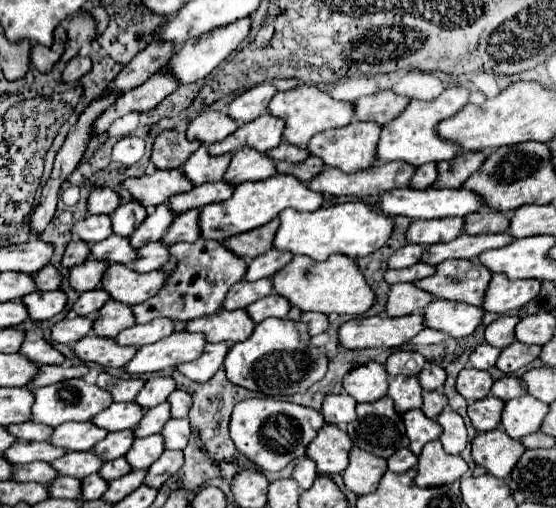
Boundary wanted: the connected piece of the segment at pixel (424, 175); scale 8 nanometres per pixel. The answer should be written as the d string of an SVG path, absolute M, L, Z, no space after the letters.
M428 162L428 164L420 166L420 168L416 168L416 172L410 178L408 186L414 188L414 190L426 190L428 186L432 186L434 180L436 180L436 164Z

